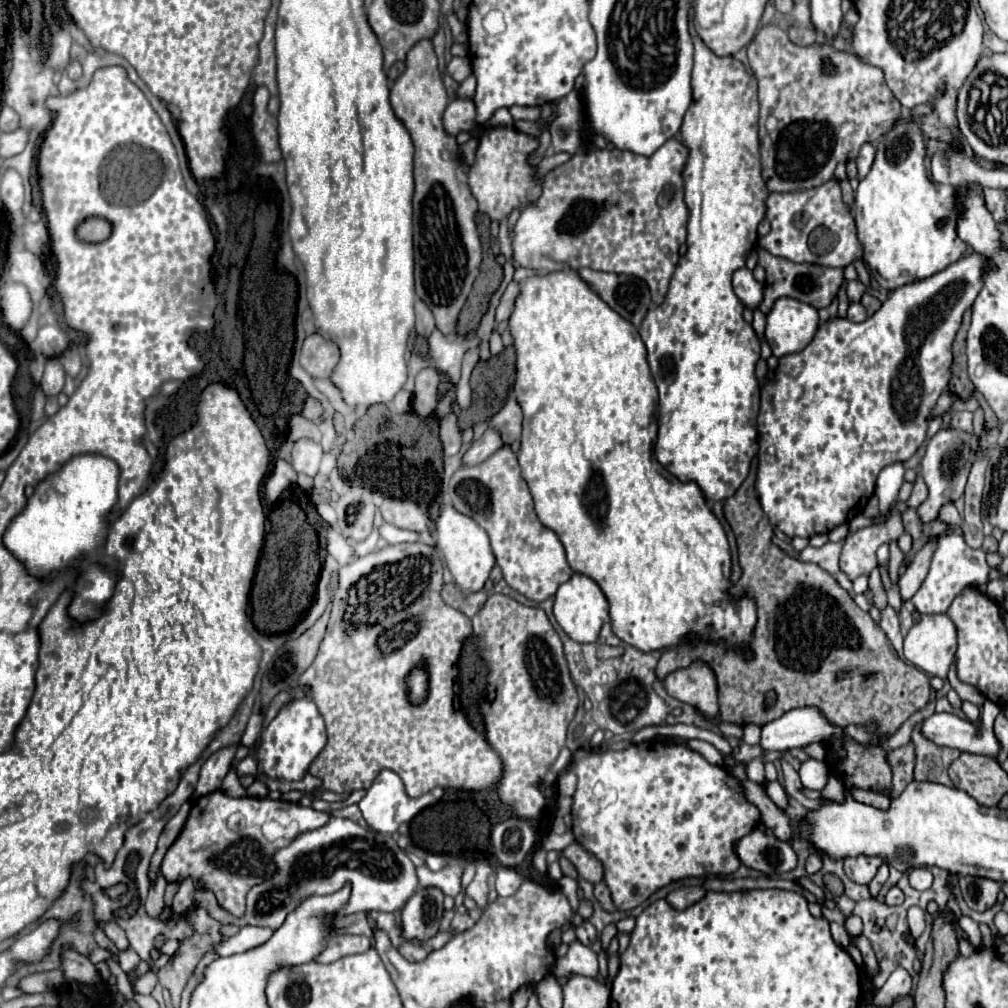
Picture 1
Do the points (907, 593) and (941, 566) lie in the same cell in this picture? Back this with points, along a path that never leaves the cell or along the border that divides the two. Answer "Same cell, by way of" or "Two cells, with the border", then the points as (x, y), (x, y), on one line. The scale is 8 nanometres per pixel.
Two cells, with the border (910, 601), (921, 588), (922, 582), (924, 582), (928, 575), (931, 561), (937, 548), (936, 538)

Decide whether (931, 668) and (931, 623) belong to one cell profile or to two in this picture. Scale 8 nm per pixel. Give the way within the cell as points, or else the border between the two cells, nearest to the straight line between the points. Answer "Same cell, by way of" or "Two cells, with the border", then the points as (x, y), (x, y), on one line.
Same cell, by way of (931, 646)

